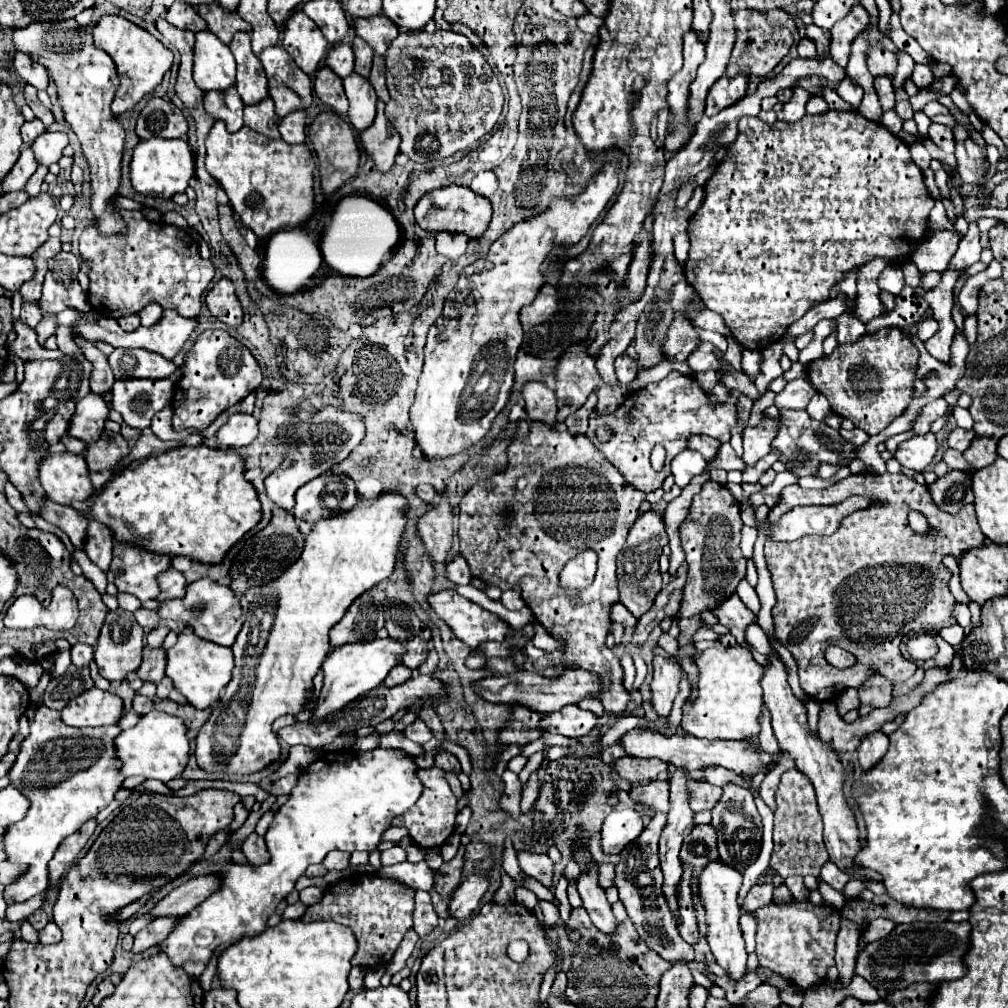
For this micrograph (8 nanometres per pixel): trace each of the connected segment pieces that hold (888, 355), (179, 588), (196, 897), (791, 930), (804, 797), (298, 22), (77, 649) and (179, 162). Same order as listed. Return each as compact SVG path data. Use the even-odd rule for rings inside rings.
M885 328L881 332L861 336L851 346L835 348L835 352L829 358L819 358L819 360L811 362L807 366L807 376L809 376L809 382L813 384L813 388L829 400L831 410L835 414L849 418L855 424L855 428L861 428L873 436L873 434L883 432L897 416L901 416L907 410L907 406L913 398L913 392L915 392L913 382L915 382L917 360L919 360L919 352L913 346L913 342L909 340L909 336L899 328Z
M171 568L171 570L167 570L159 576L159 588L161 588L159 600L183 598L185 590L187 590L187 582L185 582L185 576L179 570Z
M207 874L207 876L189 878L185 884L171 890L161 902L157 902L155 908L151 910L151 914L153 916L169 916L169 914L185 916L189 910L193 910L205 898L209 898L209 894L213 890L217 890L219 878L221 878L219 874Z
M789 900L789 902L769 902L753 912L757 918L757 958L763 968L769 968L773 974L785 978L795 984L799 990L807 990L811 986L819 986L827 978L827 970L835 966L835 940L840 927L840 913L833 906L815 906L811 900Z
M787 770L781 776L779 788L776 793L776 809L774 811L773 828L773 856L770 859L770 868L773 868L781 878L789 876L819 876L821 866L829 860L827 848L823 842L823 822L821 814L817 810L817 800L813 794L813 784L805 774L793 770Z
M295 12L285 24L283 46L293 56L297 66L303 72L311 74L317 70L321 58L325 56L329 42L309 20L309 16L305 16L303 12Z
M75 644L73 646L73 664L89 666L91 660L93 660L93 648L91 646L85 646L85 644Z
M149 138L141 140L133 150L131 160L131 184L143 196L171 198L173 194L185 192L189 180L195 174L193 152L185 140L165 140L165 138Z

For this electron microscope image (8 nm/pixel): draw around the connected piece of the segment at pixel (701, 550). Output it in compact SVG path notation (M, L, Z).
M703 484L701 492L693 498L693 504L689 508L689 514L685 522L681 524L681 546L687 556L689 572L687 572L687 586L683 594L681 608L677 612L679 618L679 660L681 666L689 678L691 692L687 702L697 700L697 664L695 664L695 644L693 636L701 628L701 612L713 610L717 602L723 602L729 598L729 594L735 594L737 584L745 578L745 564L747 560L741 554L739 542L741 542L741 528L743 522L739 518L739 504L731 496L731 492L721 484Z

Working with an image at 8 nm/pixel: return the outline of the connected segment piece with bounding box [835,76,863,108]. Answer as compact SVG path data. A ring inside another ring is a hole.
M849 76L841 82L841 84L837 84L837 94L845 100L845 102L849 102L853 108L857 108L857 104L861 102L861 98L863 98L863 88L859 88L859 84L855 84Z

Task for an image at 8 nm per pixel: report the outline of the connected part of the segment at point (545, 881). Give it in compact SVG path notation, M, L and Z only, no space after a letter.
M519 852L517 860L521 864L521 870L541 882L545 888L549 888L553 884L553 862L547 854L531 854L531 852Z

